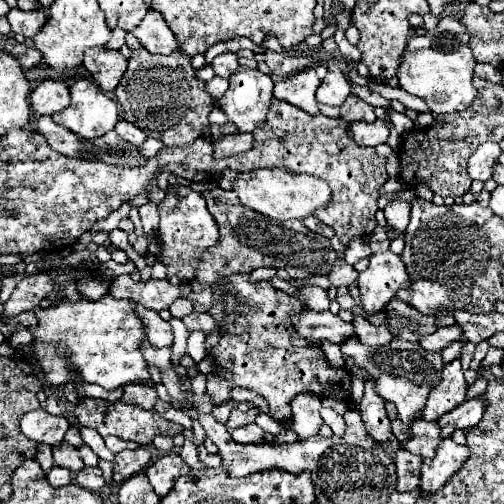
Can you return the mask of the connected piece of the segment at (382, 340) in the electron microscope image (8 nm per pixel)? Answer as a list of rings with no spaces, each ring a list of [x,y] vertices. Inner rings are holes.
[[[359,314],[353,316],[353,326],[355,326],[355,336],[365,346],[383,346],[393,340],[393,334],[389,332],[387,326],[373,326],[367,318]]]

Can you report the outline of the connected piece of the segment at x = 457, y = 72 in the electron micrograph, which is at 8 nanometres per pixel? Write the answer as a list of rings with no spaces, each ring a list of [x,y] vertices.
[[[443,16],[427,36],[411,36],[397,70],[399,88],[423,98],[433,114],[451,114],[469,108],[477,92],[471,82],[475,58],[467,40],[467,30],[451,16]]]

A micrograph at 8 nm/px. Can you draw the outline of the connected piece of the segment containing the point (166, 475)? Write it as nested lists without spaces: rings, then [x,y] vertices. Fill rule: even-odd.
[[[167,454],[167,456],[155,460],[155,462],[147,468],[145,474],[147,474],[153,490],[157,492],[157,496],[163,498],[163,496],[173,488],[175,480],[177,480],[179,476],[185,476],[187,470],[191,470],[191,468],[181,460],[179,454]]]

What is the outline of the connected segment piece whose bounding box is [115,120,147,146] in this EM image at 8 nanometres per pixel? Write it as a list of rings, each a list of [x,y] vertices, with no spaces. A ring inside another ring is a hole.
[[[125,120],[117,122],[115,132],[117,132],[121,138],[129,140],[131,144],[135,144],[135,146],[139,146],[139,144],[143,144],[143,142],[147,140],[147,134],[145,134],[143,130],[139,130],[137,126],[133,126],[131,122],[125,122]]]

